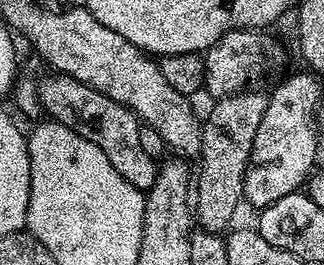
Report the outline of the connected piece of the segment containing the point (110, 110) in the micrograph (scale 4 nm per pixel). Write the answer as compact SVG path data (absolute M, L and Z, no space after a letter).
M58 73L48 74L48 79L39 79L39 101L44 112L48 111L50 118L56 123L73 129L81 137L93 141L109 157L113 169L129 181L137 190L146 193L151 188L157 174L157 163L141 149L141 126L137 116L125 105L105 97L97 89L85 85L68 75Z

